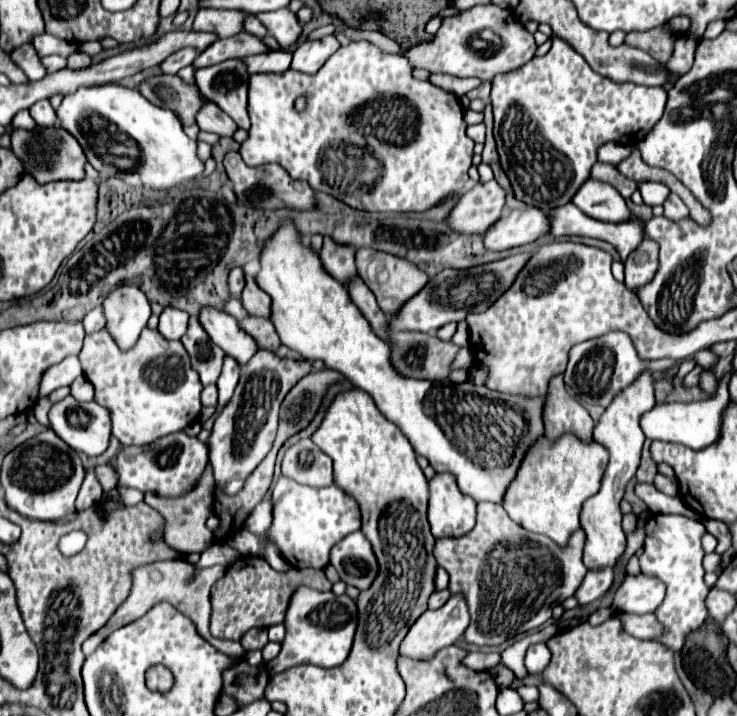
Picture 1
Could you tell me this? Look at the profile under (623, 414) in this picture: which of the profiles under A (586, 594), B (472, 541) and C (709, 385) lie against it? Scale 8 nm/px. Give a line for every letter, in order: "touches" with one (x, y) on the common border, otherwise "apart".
A: touches (601, 566)
B: touches (583, 549)
C: apart

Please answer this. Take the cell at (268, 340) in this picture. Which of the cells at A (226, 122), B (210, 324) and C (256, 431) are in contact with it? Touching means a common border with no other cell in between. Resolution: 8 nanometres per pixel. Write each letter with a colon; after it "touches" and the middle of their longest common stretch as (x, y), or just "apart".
A: apart
B: touches (248, 334)
C: touches (266, 349)

